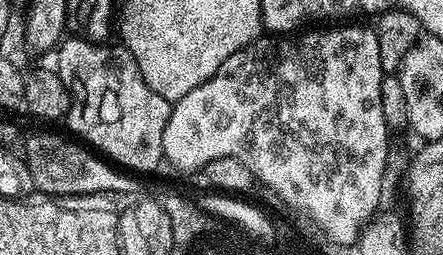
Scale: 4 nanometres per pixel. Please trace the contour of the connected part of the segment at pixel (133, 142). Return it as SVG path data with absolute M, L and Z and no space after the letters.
M71 34L60 43L57 55L59 77L61 82L65 82L71 95L71 109L65 121L66 127L71 127L76 132L74 135L83 144L102 154L108 161L114 162L120 169L140 174L139 172L153 171L158 164L162 165L165 126L169 122L172 101L161 98L161 94L157 94L157 90L153 90L149 82L141 78L141 70L128 48L124 48L119 42L94 44Z

